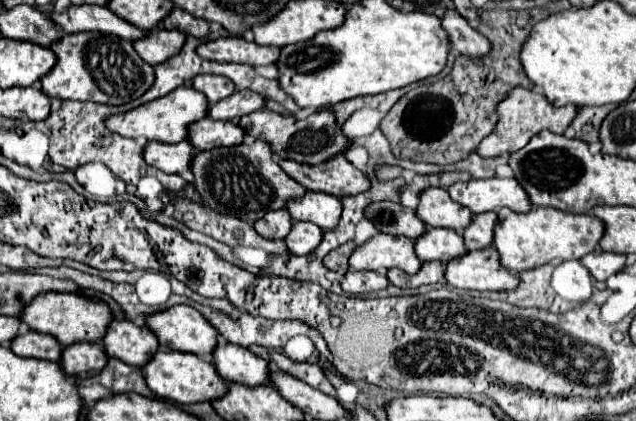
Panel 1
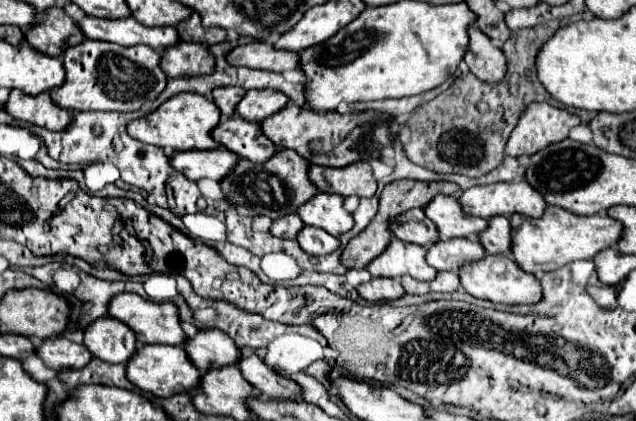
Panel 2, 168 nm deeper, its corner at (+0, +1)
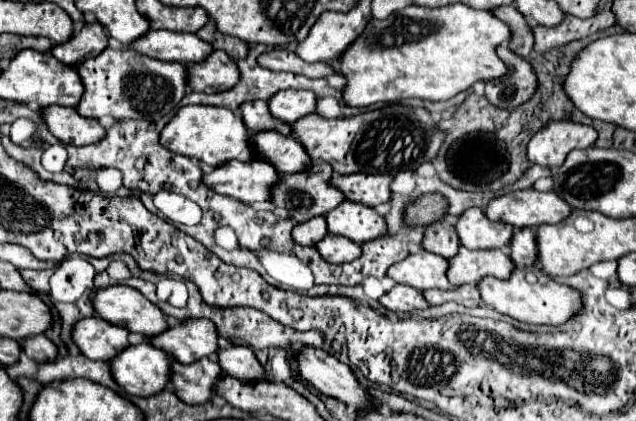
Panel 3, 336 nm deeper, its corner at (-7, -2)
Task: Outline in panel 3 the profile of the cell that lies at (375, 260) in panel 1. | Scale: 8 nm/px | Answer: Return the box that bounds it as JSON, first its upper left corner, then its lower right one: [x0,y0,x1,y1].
[388,250,454,292]

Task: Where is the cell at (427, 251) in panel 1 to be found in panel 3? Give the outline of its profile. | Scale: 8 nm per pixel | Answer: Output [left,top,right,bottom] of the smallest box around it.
[448,246,514,286]

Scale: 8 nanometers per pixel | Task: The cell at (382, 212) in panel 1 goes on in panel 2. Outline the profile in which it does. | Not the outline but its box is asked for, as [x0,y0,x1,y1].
[389,209,439,247]

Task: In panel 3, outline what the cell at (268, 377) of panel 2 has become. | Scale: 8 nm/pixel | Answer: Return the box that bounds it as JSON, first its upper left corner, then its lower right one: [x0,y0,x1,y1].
[216,344,264,382]

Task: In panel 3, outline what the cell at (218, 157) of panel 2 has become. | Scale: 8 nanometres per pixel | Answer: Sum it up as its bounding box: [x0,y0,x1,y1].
[204,160,280,204]

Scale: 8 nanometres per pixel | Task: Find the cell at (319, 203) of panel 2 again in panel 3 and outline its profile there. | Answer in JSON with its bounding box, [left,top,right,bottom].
[326,200,388,244]

